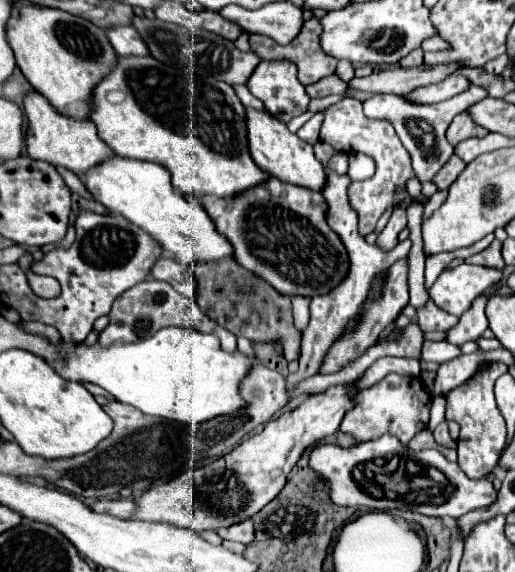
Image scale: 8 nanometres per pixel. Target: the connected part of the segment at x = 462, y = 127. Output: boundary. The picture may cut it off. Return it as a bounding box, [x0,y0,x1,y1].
[446,112,488,146]

